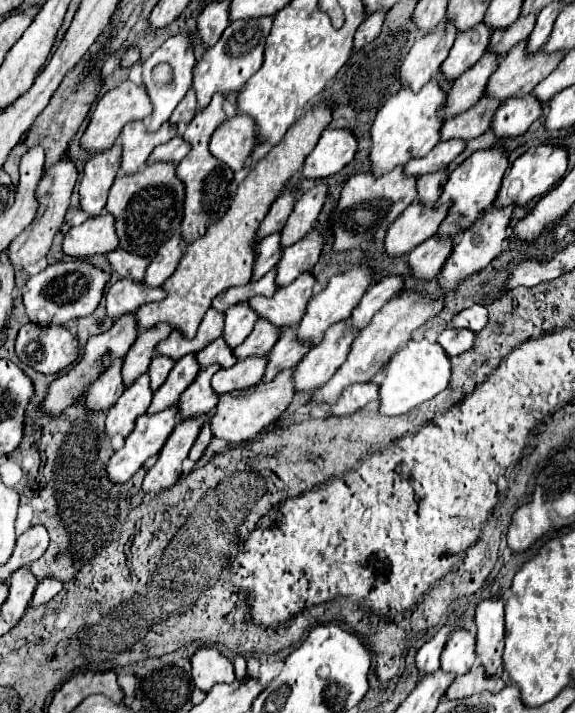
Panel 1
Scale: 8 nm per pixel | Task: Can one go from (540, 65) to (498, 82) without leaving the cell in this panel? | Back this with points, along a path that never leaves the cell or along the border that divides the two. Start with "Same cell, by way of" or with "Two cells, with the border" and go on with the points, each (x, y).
Same cell, by way of (526, 67)

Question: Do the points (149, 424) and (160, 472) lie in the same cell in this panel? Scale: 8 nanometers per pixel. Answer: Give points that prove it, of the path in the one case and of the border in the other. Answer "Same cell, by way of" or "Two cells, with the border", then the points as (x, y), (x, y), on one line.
Two cells, with the border (159, 454), (159, 451), (163, 448), (163, 445), (165, 445), (167, 439), (171, 436), (171, 433), (173, 432), (175, 425), (177, 425), (179, 419)

